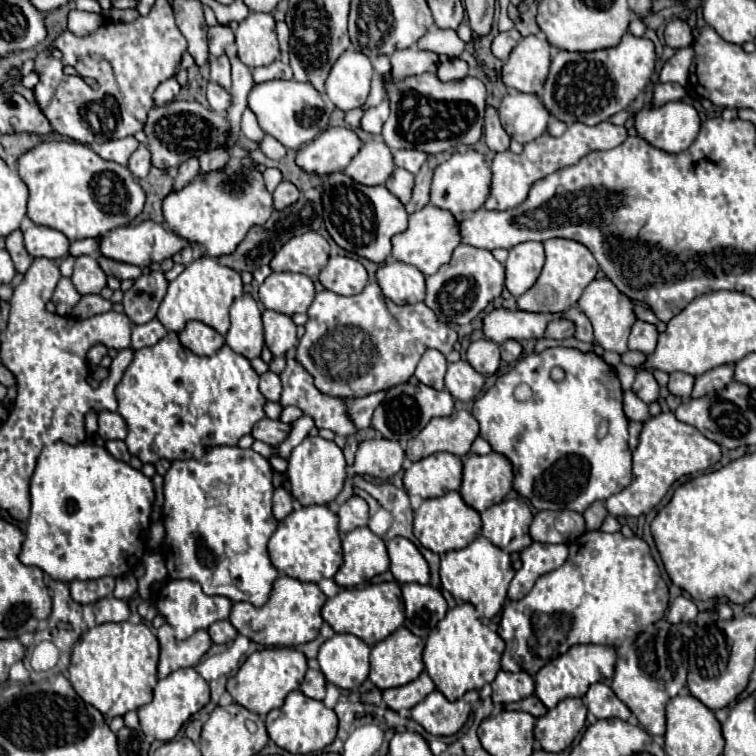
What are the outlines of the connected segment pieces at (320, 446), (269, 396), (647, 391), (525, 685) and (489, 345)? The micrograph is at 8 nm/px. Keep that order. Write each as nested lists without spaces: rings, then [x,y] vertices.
[[[320,436],[316,438],[304,438],[302,444],[298,444],[290,458],[288,458],[288,470],[286,476],[290,480],[290,490],[292,496],[302,504],[302,506],[310,506],[310,504],[330,504],[344,486],[344,478],[346,478],[346,462],[344,462],[344,454],[342,450],[330,442],[324,440]]]
[[[266,372],[260,376],[260,392],[266,400],[270,402],[278,402],[280,394],[282,394],[282,382],[280,376],[274,372]]]
[[[646,370],[638,372],[638,374],[636,374],[636,380],[634,380],[634,384],[632,384],[632,392],[634,392],[642,402],[646,402],[646,404],[656,402],[656,398],[658,398],[658,384],[656,384],[652,372],[646,372]]]
[[[500,670],[490,686],[492,686],[492,702],[496,706],[518,702],[534,694],[534,680],[526,672],[512,674]]]
[[[476,340],[468,346],[466,360],[480,374],[494,374],[500,366],[500,346],[492,340]]]

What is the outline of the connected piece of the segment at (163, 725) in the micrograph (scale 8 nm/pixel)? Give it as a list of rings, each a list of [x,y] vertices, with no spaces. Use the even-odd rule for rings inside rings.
[[[180,668],[180,670],[172,672],[170,676],[158,680],[158,684],[154,686],[154,698],[152,698],[152,702],[144,704],[138,710],[142,732],[154,736],[156,740],[168,742],[190,720],[190,716],[194,716],[198,710],[202,710],[208,702],[210,702],[208,682],[194,668]]]

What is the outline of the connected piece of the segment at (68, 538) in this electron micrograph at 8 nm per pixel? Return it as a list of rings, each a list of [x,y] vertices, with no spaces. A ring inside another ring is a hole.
[[[56,442],[54,446],[46,446],[38,456],[30,484],[30,496],[30,518],[20,560],[28,566],[38,566],[54,580],[68,584],[72,580],[124,576],[132,566],[136,566],[146,548],[150,514],[156,498],[154,484],[140,470],[116,460],[104,446],[96,446],[92,442],[78,446]]]

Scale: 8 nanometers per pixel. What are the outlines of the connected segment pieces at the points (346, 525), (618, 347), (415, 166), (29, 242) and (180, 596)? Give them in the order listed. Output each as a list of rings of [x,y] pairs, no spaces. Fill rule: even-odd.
[[[352,496],[338,508],[338,530],[340,534],[346,534],[358,526],[366,526],[368,522],[368,504],[360,496]]]
[[[600,278],[600,280],[594,280],[586,286],[582,298],[578,300],[578,306],[580,310],[588,316],[588,320],[592,322],[594,326],[594,336],[596,336],[596,342],[604,348],[604,350],[612,350],[612,352],[618,352],[618,354],[624,354],[628,348],[626,348],[626,342],[628,342],[628,336],[630,336],[630,330],[634,326],[634,322],[638,320],[636,314],[634,314],[634,304],[630,298],[626,298],[622,292],[618,292],[618,288],[608,280],[608,278]]]
[[[394,150],[392,154],[394,154],[394,164],[412,174],[416,174],[428,158],[424,152],[418,152],[418,150]]]
[[[32,226],[24,232],[24,246],[32,258],[60,260],[68,256],[68,238],[48,226]]]
[[[168,580],[156,596],[156,610],[176,630],[178,640],[186,640],[196,630],[206,630],[210,624],[218,620],[226,620],[230,614],[230,608],[232,608],[232,602],[228,598],[206,596],[200,584],[194,580]]]

